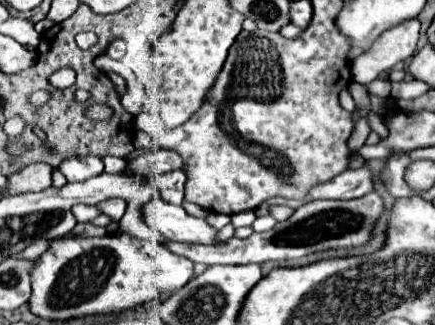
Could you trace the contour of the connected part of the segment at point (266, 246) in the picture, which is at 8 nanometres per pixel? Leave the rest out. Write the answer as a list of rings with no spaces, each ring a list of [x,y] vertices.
[[[371,192],[363,198],[355,200],[319,200],[307,202],[295,210],[295,214],[279,222],[269,232],[253,232],[249,238],[229,238],[225,244],[189,244],[189,242],[171,242],[171,250],[179,256],[187,256],[193,262],[201,262],[205,266],[211,264],[251,264],[251,262],[267,262],[267,260],[291,260],[307,254],[323,252],[323,250],[339,250],[363,246],[371,240],[377,218],[385,212],[383,198],[377,192]]]

